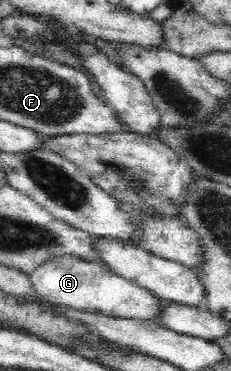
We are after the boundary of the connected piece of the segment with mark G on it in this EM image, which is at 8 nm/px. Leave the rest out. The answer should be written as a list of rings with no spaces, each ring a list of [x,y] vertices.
[[[53,257],[38,266],[30,275],[38,297],[51,305],[61,305],[62,308],[75,309],[78,312],[98,313],[100,316],[137,318],[139,321],[155,322],[159,317],[160,303],[154,295],[113,273],[101,263],[83,261],[79,257]]]

